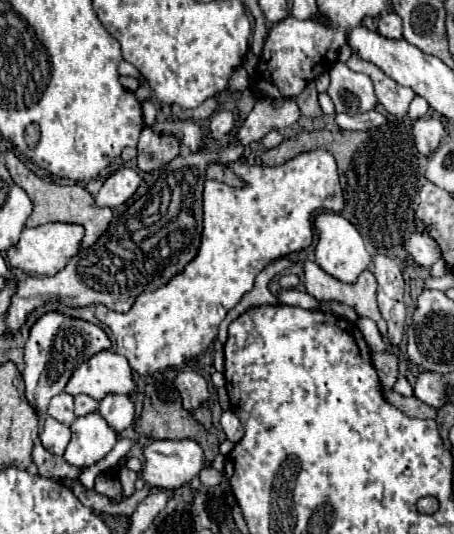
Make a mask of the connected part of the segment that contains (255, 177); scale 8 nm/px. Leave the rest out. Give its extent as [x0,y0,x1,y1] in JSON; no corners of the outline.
[96,149,344,375]

